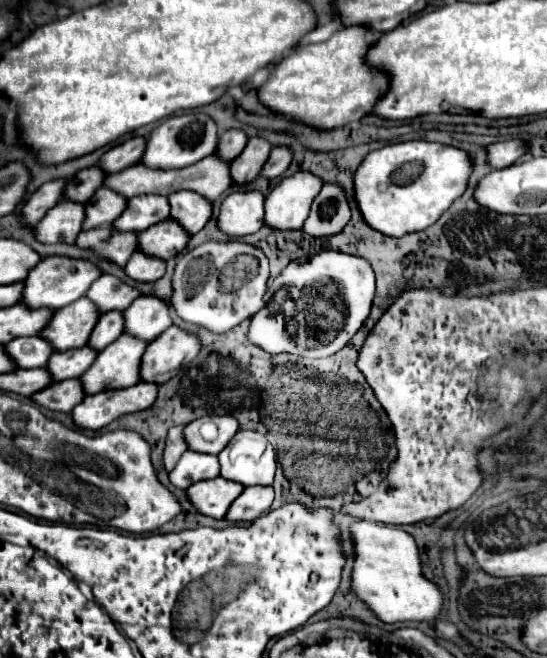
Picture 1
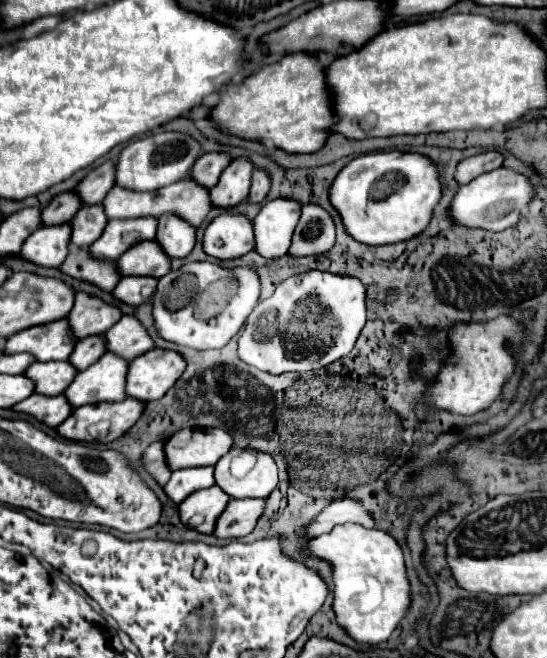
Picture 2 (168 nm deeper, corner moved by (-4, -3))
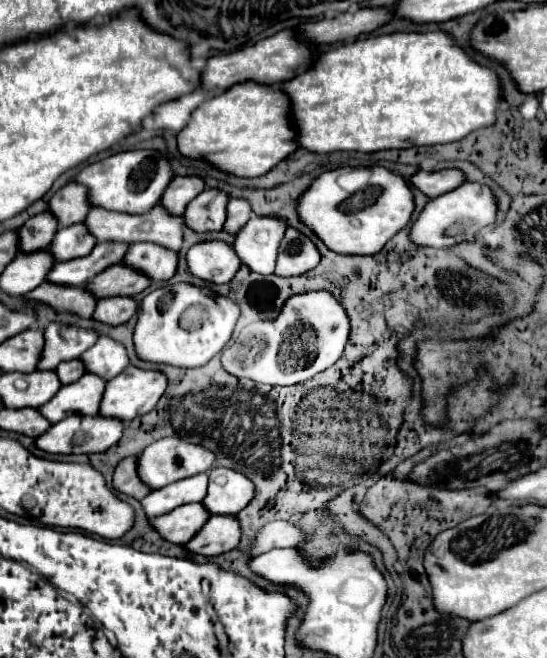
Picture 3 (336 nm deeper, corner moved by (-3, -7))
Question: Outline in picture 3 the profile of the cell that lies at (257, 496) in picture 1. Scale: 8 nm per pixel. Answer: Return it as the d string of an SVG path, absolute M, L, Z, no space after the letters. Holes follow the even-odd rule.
M211 516L201 532L197 532L187 544L185 550L191 554L219 556L233 550L239 544L241 530L235 516Z

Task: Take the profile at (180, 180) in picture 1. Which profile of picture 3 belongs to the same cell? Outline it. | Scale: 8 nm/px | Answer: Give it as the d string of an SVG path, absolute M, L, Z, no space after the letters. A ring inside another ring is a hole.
M157 204L155 208L151 208L151 212L147 212L143 216L129 216L129 214L119 214L119 212L107 212L103 208L91 208L87 212L83 224L87 224L87 230L95 236L97 242L123 242L123 244L153 242L153 244L159 244L161 248L175 250L175 252L181 248L181 242L183 242L181 228L185 226L183 218L167 216L167 212L163 212L161 204Z

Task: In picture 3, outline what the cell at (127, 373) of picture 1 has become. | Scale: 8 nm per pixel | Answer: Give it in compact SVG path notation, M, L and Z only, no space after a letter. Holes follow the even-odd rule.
M85 374L73 384L61 386L59 392L43 406L39 406L39 414L45 416L51 424L67 418L67 416L97 416L99 402L105 392L105 380L93 374Z

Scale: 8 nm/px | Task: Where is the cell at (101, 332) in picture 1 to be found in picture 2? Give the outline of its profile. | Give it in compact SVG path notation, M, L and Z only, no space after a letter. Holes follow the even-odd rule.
M88 336L80 340L70 356L70 362L78 370L86 370L104 354L104 336Z

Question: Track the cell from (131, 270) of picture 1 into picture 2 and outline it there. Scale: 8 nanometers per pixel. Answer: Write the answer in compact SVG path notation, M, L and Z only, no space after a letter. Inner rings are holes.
M124 276L112 294L120 302L138 306L142 302L148 302L154 296L156 284L158 284L158 280L152 276L148 276L148 278L146 276Z

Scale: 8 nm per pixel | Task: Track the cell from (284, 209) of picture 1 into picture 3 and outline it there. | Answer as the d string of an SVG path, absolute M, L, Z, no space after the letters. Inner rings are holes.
M253 216L235 236L233 248L239 260L259 274L273 274L285 224L271 216Z

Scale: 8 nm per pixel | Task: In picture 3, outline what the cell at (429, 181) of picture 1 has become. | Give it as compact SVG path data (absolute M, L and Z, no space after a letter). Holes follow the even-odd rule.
M337 168L319 174L299 196L299 220L333 252L371 256L401 230L413 214L413 188L387 168Z

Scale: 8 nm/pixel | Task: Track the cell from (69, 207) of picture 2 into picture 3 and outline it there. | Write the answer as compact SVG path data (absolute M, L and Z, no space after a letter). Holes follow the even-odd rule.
M43 212L43 214L29 218L17 232L19 252L31 254L31 252L39 252L47 248L55 232L57 232L57 222L55 222L55 216L51 216L51 212Z

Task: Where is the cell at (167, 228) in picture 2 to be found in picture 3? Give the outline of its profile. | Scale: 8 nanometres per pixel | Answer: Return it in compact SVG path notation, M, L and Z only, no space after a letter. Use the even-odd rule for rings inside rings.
M133 244L129 252L125 252L121 264L129 268L137 268L151 282L167 282L173 278L177 268L177 252L169 252L157 244Z

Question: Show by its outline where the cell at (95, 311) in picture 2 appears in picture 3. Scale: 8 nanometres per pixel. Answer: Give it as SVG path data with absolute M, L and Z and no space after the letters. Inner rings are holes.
M51 324L43 332L43 356L39 360L39 370L55 370L57 364L65 360L79 358L87 348L91 348L97 340L93 330L81 330L73 326Z

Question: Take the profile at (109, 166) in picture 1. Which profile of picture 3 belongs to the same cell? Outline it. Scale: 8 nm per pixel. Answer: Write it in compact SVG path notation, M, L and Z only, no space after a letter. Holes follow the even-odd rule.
M65 184L49 200L49 212L57 218L61 228L83 222L87 210L89 210L87 190L79 184Z

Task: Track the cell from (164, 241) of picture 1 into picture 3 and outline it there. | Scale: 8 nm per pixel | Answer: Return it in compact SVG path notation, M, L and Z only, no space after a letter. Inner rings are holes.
M115 264L95 276L91 282L87 282L85 288L87 292L91 292L91 296L95 296L95 300L101 300L111 296L135 296L143 292L149 284L151 282L143 274L123 264Z

